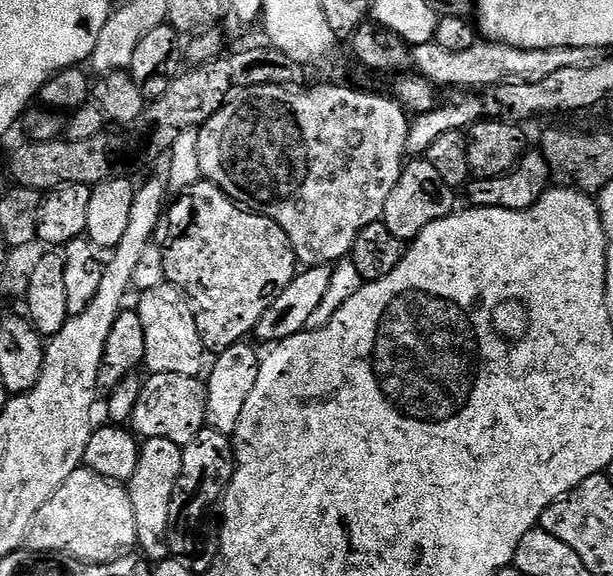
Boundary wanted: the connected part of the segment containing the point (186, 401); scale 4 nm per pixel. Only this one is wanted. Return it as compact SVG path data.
M152 373L144 380L141 399L129 422L130 428L143 439L169 439L180 447L193 443L193 438L207 424L207 387L199 377Z

